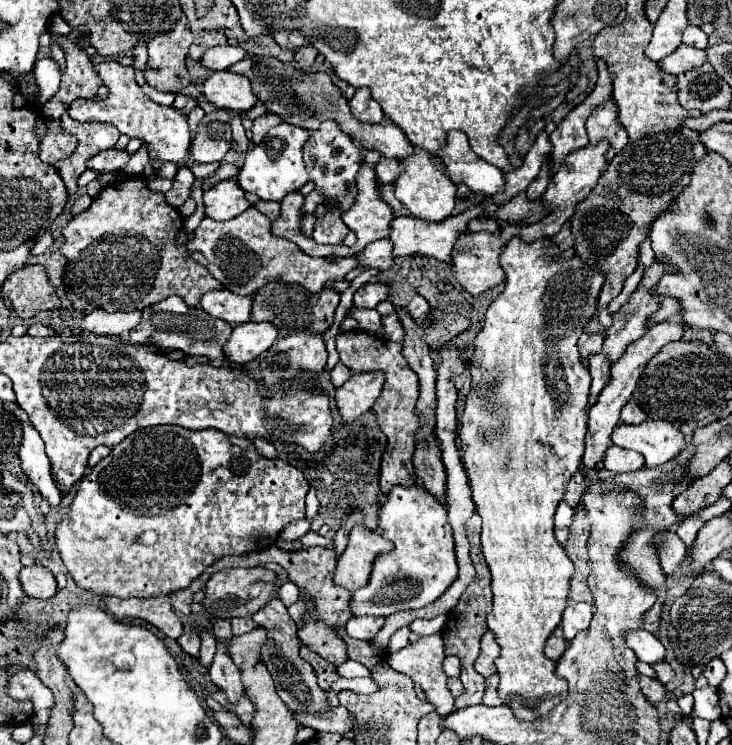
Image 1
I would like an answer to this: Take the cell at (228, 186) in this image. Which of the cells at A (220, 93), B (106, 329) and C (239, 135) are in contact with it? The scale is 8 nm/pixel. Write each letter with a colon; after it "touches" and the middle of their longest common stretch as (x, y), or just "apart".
A: apart
B: apart
C: apart

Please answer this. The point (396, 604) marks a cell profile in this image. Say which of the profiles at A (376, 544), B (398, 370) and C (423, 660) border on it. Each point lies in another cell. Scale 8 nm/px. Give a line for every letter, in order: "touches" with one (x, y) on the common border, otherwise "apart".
A: touches (376, 557)
B: touches (399, 485)
C: apart

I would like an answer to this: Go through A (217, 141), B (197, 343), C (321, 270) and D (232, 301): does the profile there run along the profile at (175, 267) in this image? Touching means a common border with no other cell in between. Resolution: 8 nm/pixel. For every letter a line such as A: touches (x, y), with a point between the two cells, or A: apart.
A: apart
B: touches (168, 297)
C: touches (203, 267)
D: touches (206, 293)

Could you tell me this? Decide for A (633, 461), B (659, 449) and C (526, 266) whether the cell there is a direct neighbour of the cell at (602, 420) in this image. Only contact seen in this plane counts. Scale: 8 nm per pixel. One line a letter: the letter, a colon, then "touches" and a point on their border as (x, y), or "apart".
A: touches (605, 452)
B: touches (612, 431)
C: touches (585, 435)

